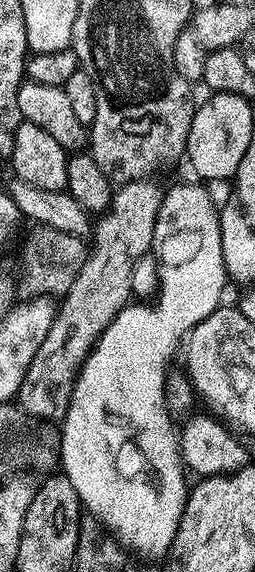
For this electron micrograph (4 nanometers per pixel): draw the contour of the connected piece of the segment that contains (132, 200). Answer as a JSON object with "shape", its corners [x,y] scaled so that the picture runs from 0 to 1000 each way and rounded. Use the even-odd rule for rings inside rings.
{"shape":[[[600,318],[490,322],[455,330],[435,369],[392,379],[396,393],[376,393],[380,428],[369,434],[361,428],[357,439],[337,446],[294,493],[278,493],[278,507],[235,519],[208,566],[106,645],[102,657],[224,657],[231,664],[298,666],[318,642],[361,621],[396,586],[525,516],[525,456],[545,448],[545,437],[596,435],[600,404],[635,341],[635,330],[616,330]]]}

